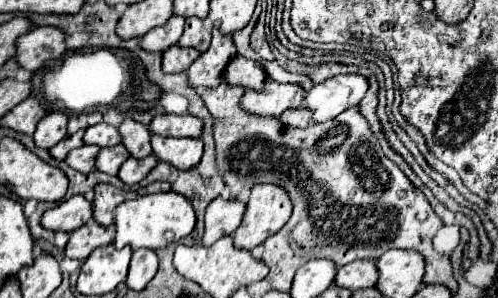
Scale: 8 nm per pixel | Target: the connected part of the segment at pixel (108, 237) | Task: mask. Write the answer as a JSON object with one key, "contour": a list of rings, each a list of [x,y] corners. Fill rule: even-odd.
{"contour":[[[89,220],[85,226],[69,234],[69,244],[65,248],[67,258],[85,260],[95,248],[111,244],[115,238],[115,226],[101,226],[95,220]]]}

